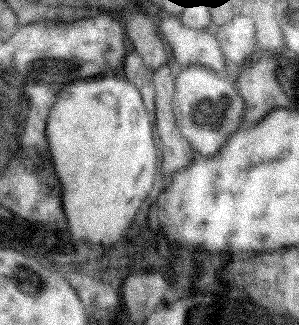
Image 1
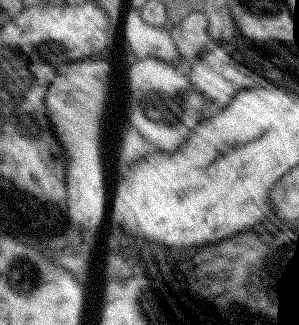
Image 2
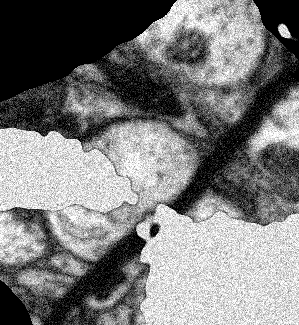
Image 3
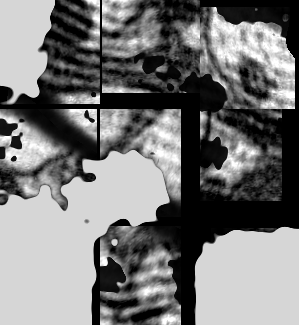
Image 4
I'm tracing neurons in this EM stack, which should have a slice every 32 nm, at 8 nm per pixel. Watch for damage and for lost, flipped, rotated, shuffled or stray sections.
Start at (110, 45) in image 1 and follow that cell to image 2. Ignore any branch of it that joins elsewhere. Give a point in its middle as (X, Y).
(58, 35)

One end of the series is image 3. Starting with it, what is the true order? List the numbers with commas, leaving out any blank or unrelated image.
3, 1, 2, 4

